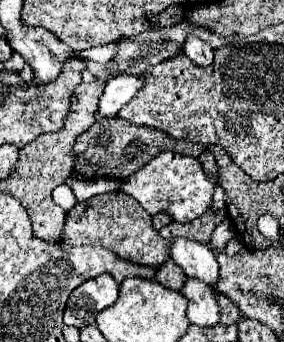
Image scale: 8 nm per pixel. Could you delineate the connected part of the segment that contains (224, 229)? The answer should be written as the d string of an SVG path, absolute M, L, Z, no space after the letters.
M222 221L222 223L216 227L216 231L212 233L210 243L212 243L212 247L214 247L216 251L224 251L226 243L228 243L234 235L236 235L234 225L232 225L230 221Z

